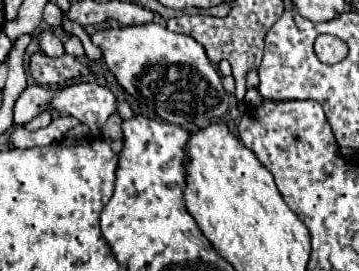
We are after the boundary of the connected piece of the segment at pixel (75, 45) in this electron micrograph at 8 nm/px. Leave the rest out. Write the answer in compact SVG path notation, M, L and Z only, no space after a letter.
M68 36L68 40L64 42L64 50L76 58L84 56L84 48L82 48L82 42L78 40L78 36Z

